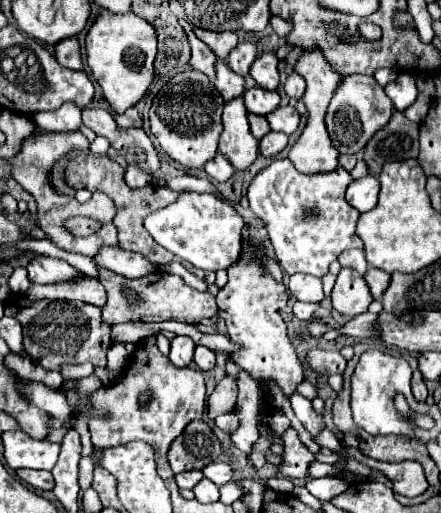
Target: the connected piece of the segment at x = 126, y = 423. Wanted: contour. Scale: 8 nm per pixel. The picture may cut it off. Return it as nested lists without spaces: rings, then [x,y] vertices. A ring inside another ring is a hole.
[[[155,336],[145,338],[141,346],[137,346],[135,354],[131,356],[131,364],[125,368],[123,378],[113,388],[99,388],[89,396],[91,410],[109,410],[113,412],[111,418],[89,420],[89,434],[95,452],[103,452],[117,444],[129,440],[143,440],[155,448],[157,456],[157,470],[164,480],[175,480],[175,474],[167,462],[167,450],[171,442],[183,432],[183,428],[191,420],[201,420],[205,412],[205,380],[201,372],[189,368],[175,368],[169,358],[163,358],[155,346]],[[143,390],[151,390],[153,400],[149,402],[147,410],[137,406],[139,394]]]

